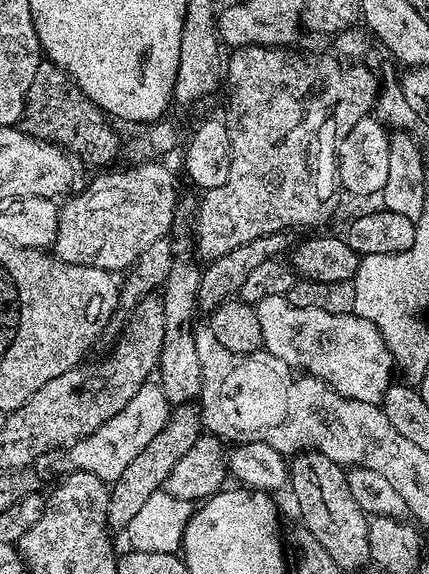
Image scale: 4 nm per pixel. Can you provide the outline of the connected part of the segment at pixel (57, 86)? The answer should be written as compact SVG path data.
M47 58L41 59L38 74L34 74L34 82L30 82L24 115L18 125L20 131L45 144L57 144L77 161L85 160L100 170L120 152L120 136L112 129L111 123L113 121L106 113L80 91L57 64Z

